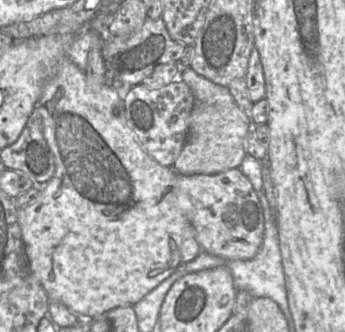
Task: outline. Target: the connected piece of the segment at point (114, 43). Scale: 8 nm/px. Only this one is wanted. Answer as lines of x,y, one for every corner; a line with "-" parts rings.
147,17
141,28
131,34
105,36
102,55
107,71
107,83
116,81
116,83
122,84
116,90
120,97
124,99
128,91
132,87
142,84
143,80
153,72
156,66
180,63
185,49
185,45
174,41
170,37
162,18
152,20

